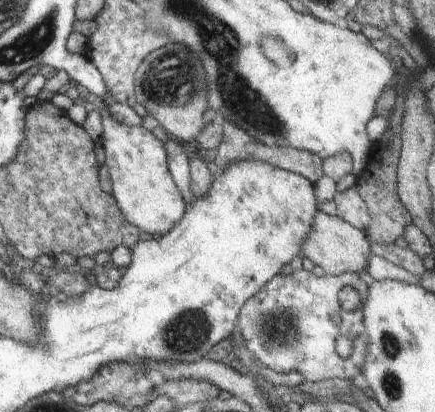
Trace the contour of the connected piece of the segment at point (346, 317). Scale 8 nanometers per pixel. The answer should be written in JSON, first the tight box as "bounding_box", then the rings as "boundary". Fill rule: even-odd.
{"bounding_box":[236,269,368,382],"boundary":[[[296,269],[290,275],[276,275],[266,286],[263,286],[253,297],[250,297],[238,313],[236,325],[242,332],[246,348],[256,357],[262,367],[270,368],[275,372],[290,373],[298,371],[309,381],[316,382],[328,377],[338,377],[352,379],[358,382],[358,377],[362,369],[362,363],[367,357],[368,339],[362,322],[363,313],[355,311],[344,311],[340,307],[339,294],[342,287],[352,287],[358,291],[360,299],[364,302],[367,299],[368,285],[359,279],[354,272],[345,272],[343,275],[320,275],[317,277],[311,271]],[[338,313],[341,323],[334,325],[330,321],[330,314]],[[346,336],[351,340],[352,352],[347,357],[338,354],[336,341],[338,337]]]}

